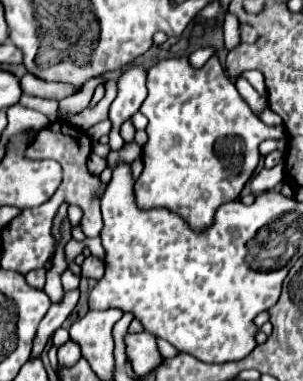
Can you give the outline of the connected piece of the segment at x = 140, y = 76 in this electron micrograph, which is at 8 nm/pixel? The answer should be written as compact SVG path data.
M128 65L118 79L118 97L110 105L112 129L108 145L111 151L118 150L124 145L119 132L120 125L140 109L144 99L146 99L146 67Z

